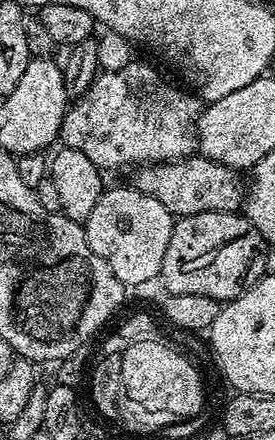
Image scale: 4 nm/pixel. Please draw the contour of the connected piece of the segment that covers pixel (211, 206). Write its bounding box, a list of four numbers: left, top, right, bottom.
[136,154,244,218]

